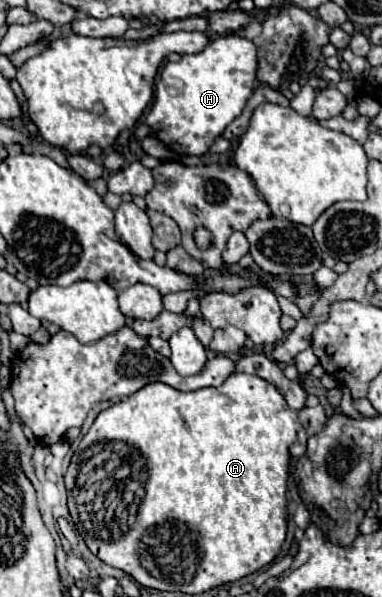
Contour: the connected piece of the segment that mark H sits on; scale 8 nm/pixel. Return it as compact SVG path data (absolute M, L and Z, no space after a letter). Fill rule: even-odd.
M237 33L227 35L211 35L209 43L203 51L193 55L183 55L179 63L167 63L161 71L161 79L155 91L155 103L149 111L145 123L151 127L151 135L161 139L169 149L179 155L205 155L209 153L211 143L223 133L223 129L241 115L245 101L251 97L255 87L257 73L257 49L253 41L241 37Z

